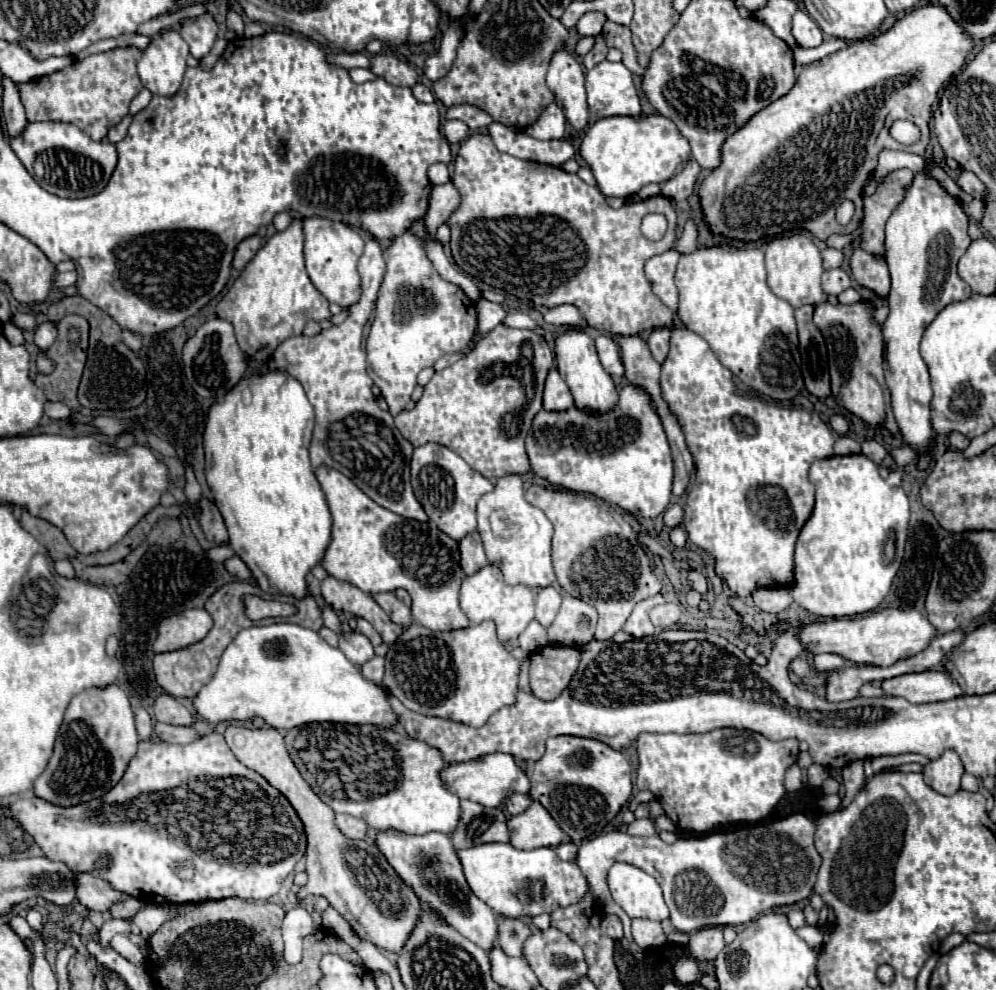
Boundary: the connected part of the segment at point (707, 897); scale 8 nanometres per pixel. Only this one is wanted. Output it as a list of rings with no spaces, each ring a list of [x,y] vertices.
[[[792,814],[782,820],[768,820],[768,822],[756,822],[742,828],[736,828],[732,832],[716,832],[706,836],[690,836],[690,838],[678,838],[674,844],[662,842],[658,836],[642,838],[642,836],[630,836],[626,832],[608,832],[602,836],[596,836],[594,840],[588,840],[580,844],[578,848],[578,866],[586,874],[592,896],[602,912],[616,914],[626,922],[626,914],[616,908],[607,884],[607,874],[614,862],[628,862],[650,876],[654,876],[664,890],[664,900],[670,908],[670,922],[680,932],[696,932],[706,926],[738,926],[746,924],[750,920],[756,920],[762,912],[768,912],[778,906],[792,906],[796,902],[808,900],[816,874],[820,868],[820,854],[814,848],[814,826],[816,822],[806,818],[804,814]]]

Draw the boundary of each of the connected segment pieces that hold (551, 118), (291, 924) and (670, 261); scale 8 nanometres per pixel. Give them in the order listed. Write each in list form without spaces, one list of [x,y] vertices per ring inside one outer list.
[[[552,102],[542,114],[540,118],[526,128],[526,134],[530,134],[532,138],[538,140],[561,139],[564,137],[566,128],[566,118],[562,108]]]
[[[296,906],[286,912],[282,920],[282,938],[284,938],[284,958],[290,962],[300,960],[302,956],[302,940],[310,932],[318,930],[320,926],[314,924],[308,910],[302,906]]]
[[[668,250],[666,254],[654,256],[646,262],[646,276],[652,284],[654,294],[670,308],[678,308],[678,288],[674,284],[674,272],[680,254],[676,250]]]

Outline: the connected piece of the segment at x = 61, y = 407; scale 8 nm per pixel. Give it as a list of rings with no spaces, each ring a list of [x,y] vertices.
[[[46,402],[44,413],[53,420],[67,420],[71,415],[71,410],[62,402]]]

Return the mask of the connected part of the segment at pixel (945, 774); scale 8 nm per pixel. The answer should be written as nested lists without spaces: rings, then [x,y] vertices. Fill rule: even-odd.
[[[944,750],[940,758],[930,760],[922,768],[924,782],[936,790],[938,794],[952,796],[960,790],[960,776],[964,774],[964,766],[954,750]]]

